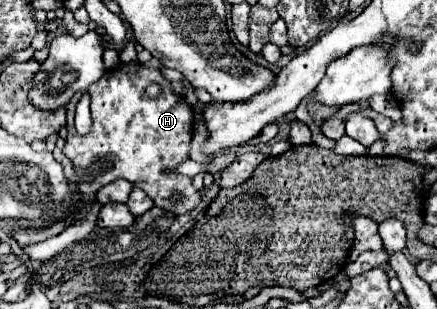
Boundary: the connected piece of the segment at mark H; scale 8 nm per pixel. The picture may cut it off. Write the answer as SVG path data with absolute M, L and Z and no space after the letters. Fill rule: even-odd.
M131 62L105 72L95 84L91 84L91 88L87 88L87 92L91 94L91 130L81 136L73 126L75 106L81 98L81 92L77 92L67 104L69 134L63 148L65 156L73 162L75 174L79 178L75 184L81 202L87 204L95 200L95 194L105 184L123 178L143 188L155 206L163 210L173 210L175 214L193 210L201 202L201 194L193 188L191 178L169 172L187 160L189 142L193 136L193 110L185 98L179 98L171 90L169 80L165 80L155 68ZM149 84L161 86L161 94L157 98L149 98L145 94L145 88ZM173 192L179 192L179 198L173 198Z

